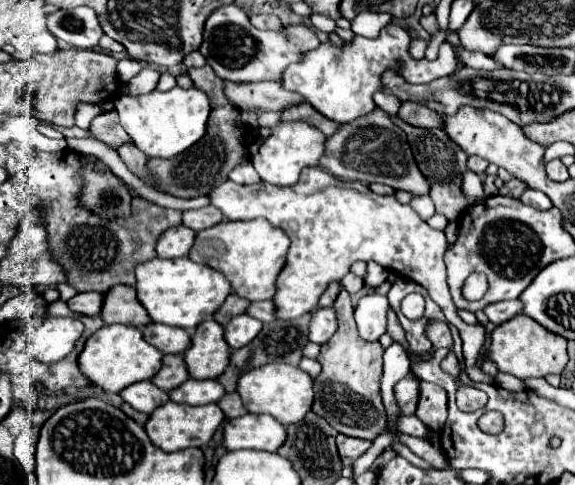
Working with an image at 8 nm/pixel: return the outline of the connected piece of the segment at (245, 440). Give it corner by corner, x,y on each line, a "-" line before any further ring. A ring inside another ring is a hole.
246,413
242,417
230,419
224,425
222,445
226,451
236,449
262,449
276,451
286,439
286,429
282,423
272,419
272,415

